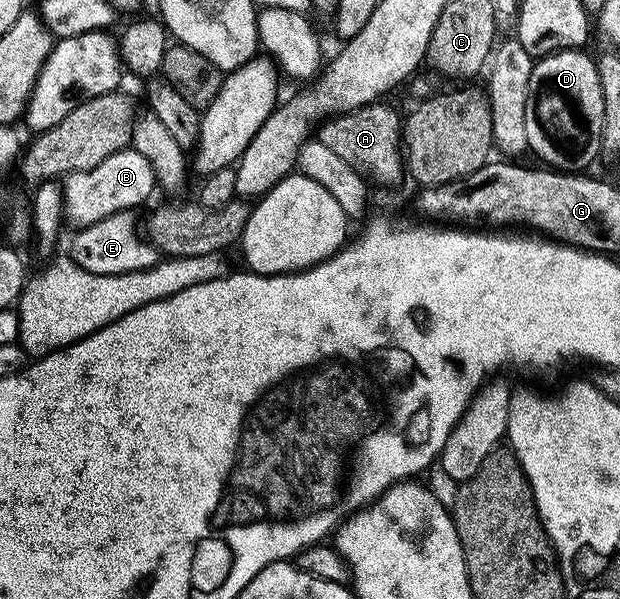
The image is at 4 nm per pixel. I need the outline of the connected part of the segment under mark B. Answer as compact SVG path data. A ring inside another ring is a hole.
M132 147L124 149L119 155L111 155L107 163L99 163L99 167L91 171L70 173L64 185L63 217L68 224L70 221L77 225L78 230L89 229L116 213L139 210L140 205L159 189L151 163Z

